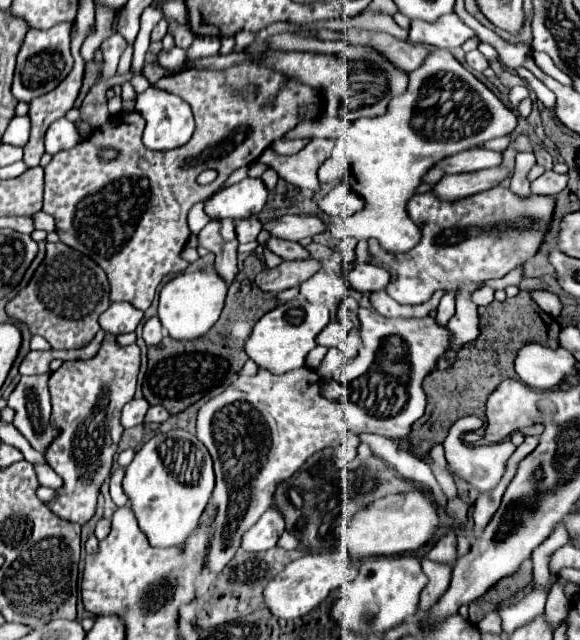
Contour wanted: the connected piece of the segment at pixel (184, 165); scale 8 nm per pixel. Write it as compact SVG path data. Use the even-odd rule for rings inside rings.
M258 64L254 72L254 80L260 86L260 96L254 100L254 104L242 104L242 100L230 100L226 92L230 92L230 84L234 84L234 76L238 74L236 66L228 70L196 70L196 68L184 68L176 74L168 74L160 78L156 84L160 88L166 88L168 92L174 92L184 102L190 104L196 130L186 142L186 146L166 150L166 152L150 152L140 150L140 136L144 130L144 118L138 112L118 112L110 116L108 122L104 122L86 142L76 144L70 150L58 152L52 156L52 162L44 168L46 184L44 184L44 204L42 210L56 220L60 242L66 246L86 254L92 258L108 276L110 284L110 300L126 300L134 304L140 310L146 310L156 294L158 284L172 274L180 274L188 268L188 262L180 258L182 248L186 246L190 238L188 228L188 212L190 208L222 188L222 184L228 180L228 176L240 168L242 164L252 164L258 160L258 156L278 138L282 138L290 128L294 128L298 120L298 104L308 104L318 100L318 92L314 88L308 88L304 84L298 84L292 78L286 78L280 72L272 72ZM96 146L112 146L120 150L120 156L114 162L100 162L96 158ZM204 170L216 170L218 178L212 184L198 184L196 178Z

